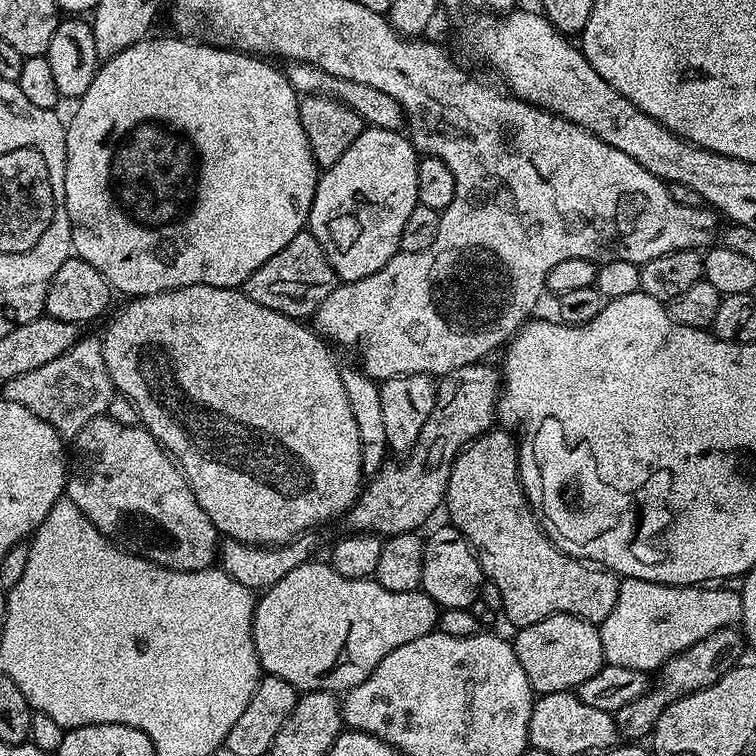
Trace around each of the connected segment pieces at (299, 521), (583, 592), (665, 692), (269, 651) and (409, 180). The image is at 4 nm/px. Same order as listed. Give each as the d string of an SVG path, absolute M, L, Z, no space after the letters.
M195 284L194 286L186 286L185 288L175 288L169 292L159 292L158 294L150 294L149 296L137 296L127 301L128 305L117 314L112 320L112 325L105 330L102 335L102 343L104 345L104 361L106 362L106 370L112 379L113 389L119 395L130 398L134 402L134 406L138 406L140 411L140 424L147 428L148 433L160 443L168 455L179 464L180 469L184 472L186 482L190 486L190 490L194 490L194 498L198 498L198 506L202 506L202 510L206 510L206 514L210 518L210 522L214 522L217 533L221 537L229 540L237 540L243 544L258 544L261 546L275 546L277 544L286 544L289 540L295 540L297 536L305 535L309 530L316 530L319 524L324 524L327 520L332 520L335 516L340 517L347 513L348 509L356 502L356 497L362 491L362 485L366 480L366 473L362 466L362 442L358 442L358 426L354 423L354 410L350 410L350 402L346 398L346 386L340 377L341 365L336 365L336 360L332 357L333 349L311 327L303 328L299 319L291 316L283 316L281 312L270 310L266 306L258 306L258 302L254 302L249 296L245 296L243 291L234 288L219 288L218 286L206 286L205 284Z
M489 430L477 440L470 441L458 454L454 462L454 470L450 470L450 482L444 495L444 504L448 508L451 527L457 528L468 540L468 545L476 551L476 557L485 577L498 586L502 593L502 616L519 630L534 622L542 622L542 618L550 618L554 614L570 614L591 624L599 626L614 610L614 602L618 602L621 577L599 566L589 566L585 561L568 556L560 551L536 519L536 513L528 504L528 496L520 485L520 458L518 444L513 433L508 430Z
M735 627L723 628L682 650L678 655L672 656L664 662L658 670L660 681L655 681L654 686L649 687L644 695L634 698L634 702L626 702L622 710L614 713L616 717L616 731L625 741L640 742L643 738L651 737L652 728L658 722L662 710L666 710L668 704L672 704L679 698L691 692L697 692L699 688L710 686L718 682L731 668L741 663L746 652L746 641Z
M309 562L298 566L294 570L290 570L290 574L286 574L286 578L282 578L278 582L271 584L263 595L261 595L264 597L259 597L256 600L256 613L252 615L252 637L256 643L256 653L260 659L261 669L269 676L277 676L286 682L290 682L290 686L294 686L301 693L330 692L333 694L343 694L348 689L358 686L358 682L362 682L368 677L374 670L374 666L378 666L378 662L382 662L382 658L386 658L386 654L390 654L390 650L398 650L398 646L406 646L406 642L414 642L414 638L422 638L426 634L430 634L437 627L438 605L422 590L414 592L386 590L374 578L367 580L342 578L342 574L338 574L332 569L331 563L316 563Z
M365 127L364 133L354 138L354 146L334 162L334 166L323 169L316 182L316 193L312 209L308 215L307 231L318 238L318 246L326 254L330 266L336 272L337 281L347 282L370 278L390 258L400 251L402 225L410 218L410 210L420 203L418 198L418 162L420 156L411 140L403 131L391 132L388 129Z

